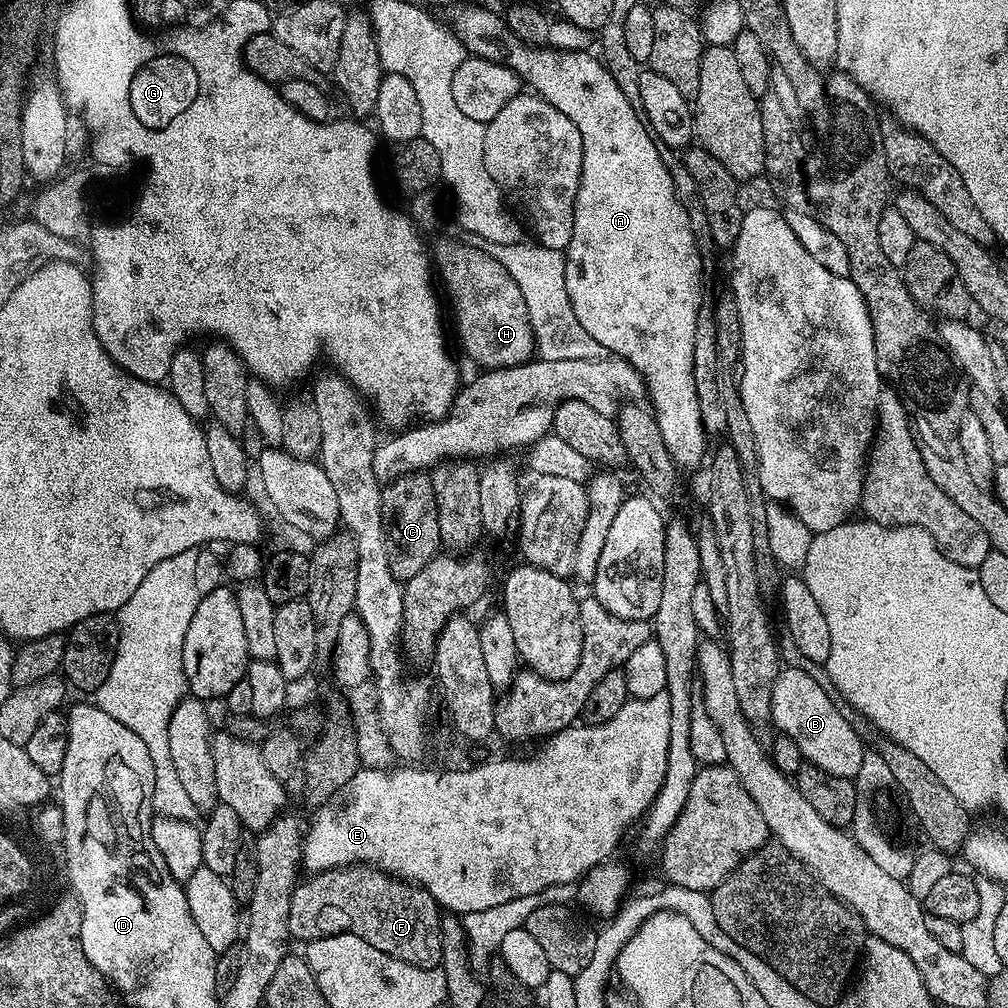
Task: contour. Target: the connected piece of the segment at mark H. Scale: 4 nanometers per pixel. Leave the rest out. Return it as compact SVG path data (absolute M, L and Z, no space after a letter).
M440 240L436 244L436 256L434 252L439 279L440 276L444 279L444 288L456 310L456 332L460 335L460 344L465 354L474 363L481 364L479 367L484 370L527 364L536 352L536 339L530 326L526 298L522 298L518 282L506 274L491 251L472 244L463 244L460 240Z

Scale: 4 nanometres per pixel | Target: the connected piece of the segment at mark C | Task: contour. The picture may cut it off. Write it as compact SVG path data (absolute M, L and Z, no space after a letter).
M410 472L391 481L382 492L382 522L386 530L386 554L390 558L390 570L406 581L414 578L426 562L441 551L438 530L438 506L434 498L432 481L424 472Z

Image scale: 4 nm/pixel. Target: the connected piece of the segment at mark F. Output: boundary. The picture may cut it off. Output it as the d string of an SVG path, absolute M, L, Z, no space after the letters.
M371 866L331 868L304 879L297 883L290 898L293 938L299 938L304 928L335 929L336 920L341 920L347 931L370 942L374 950L397 956L408 964L435 968L443 961L440 949L442 909L430 893L415 883L395 879Z

